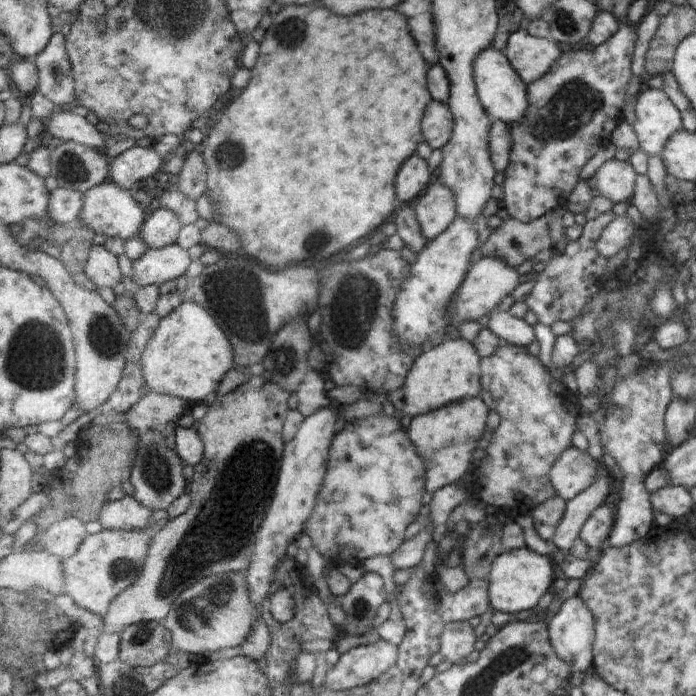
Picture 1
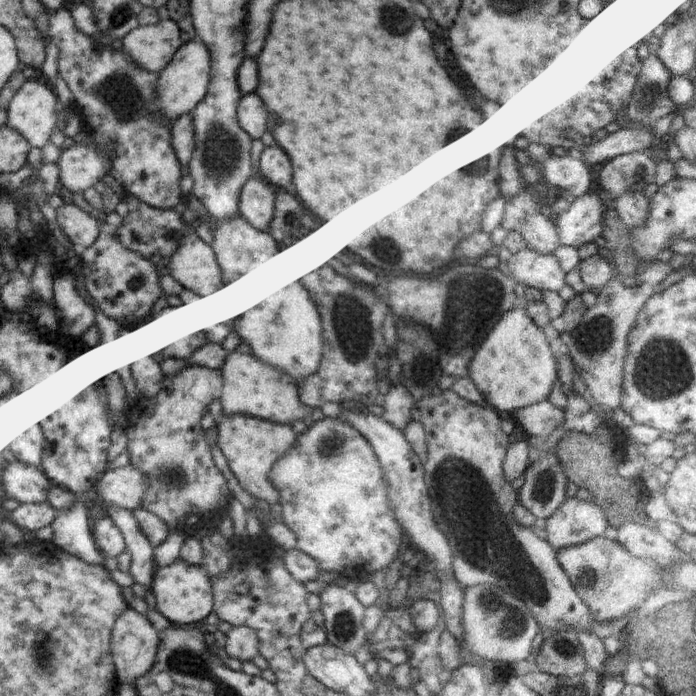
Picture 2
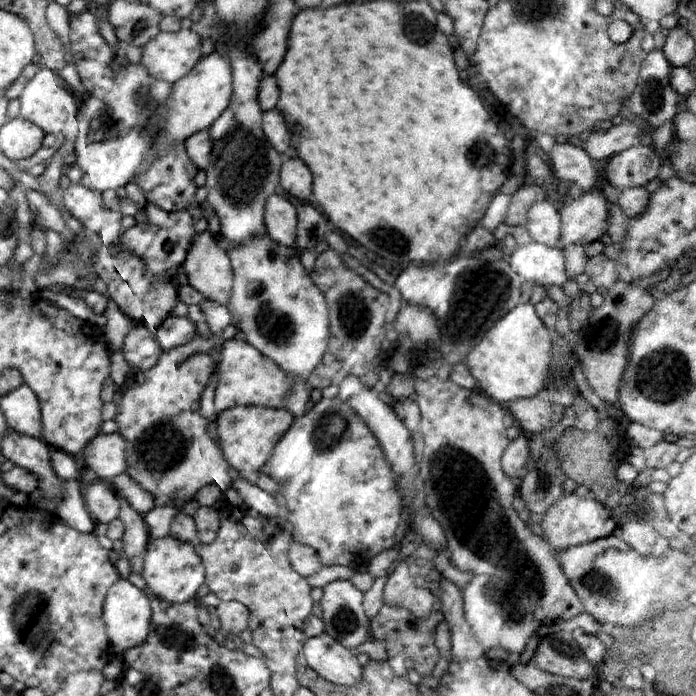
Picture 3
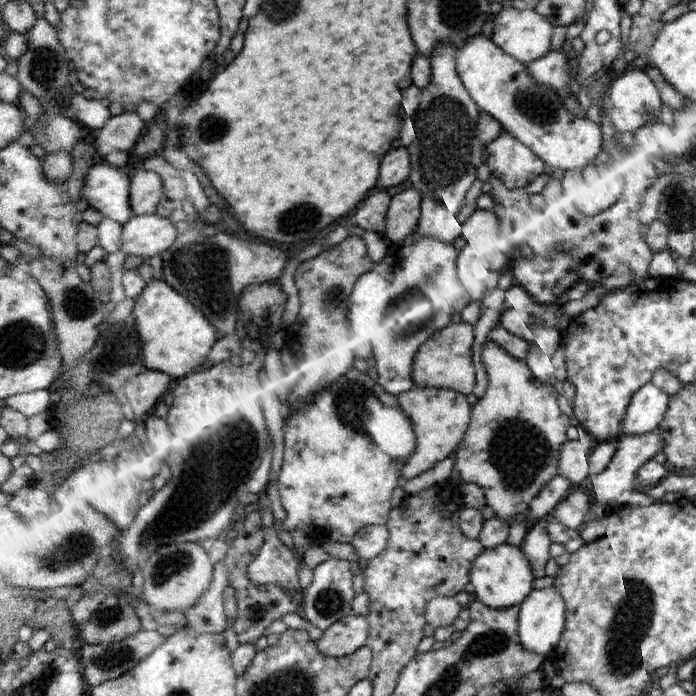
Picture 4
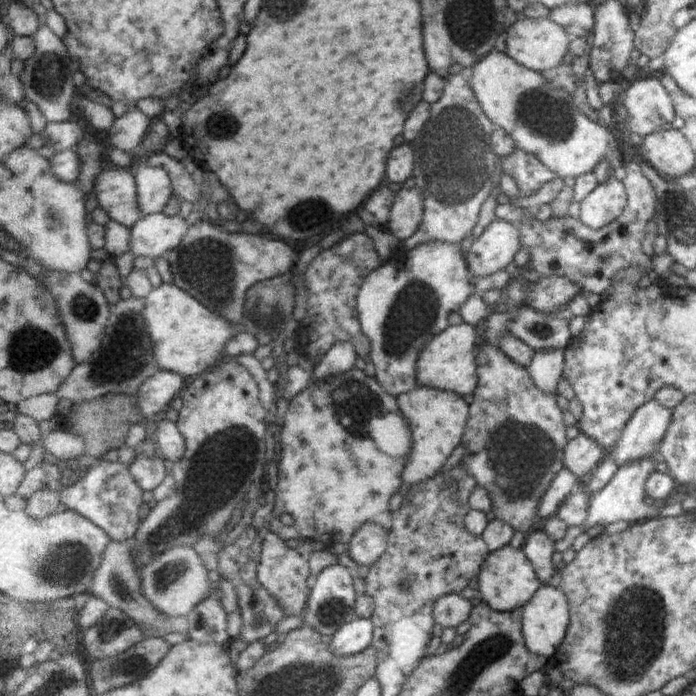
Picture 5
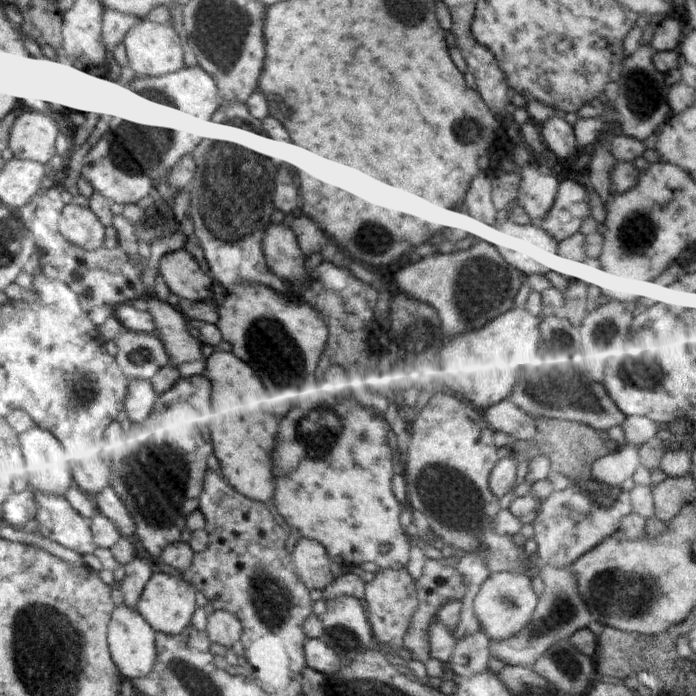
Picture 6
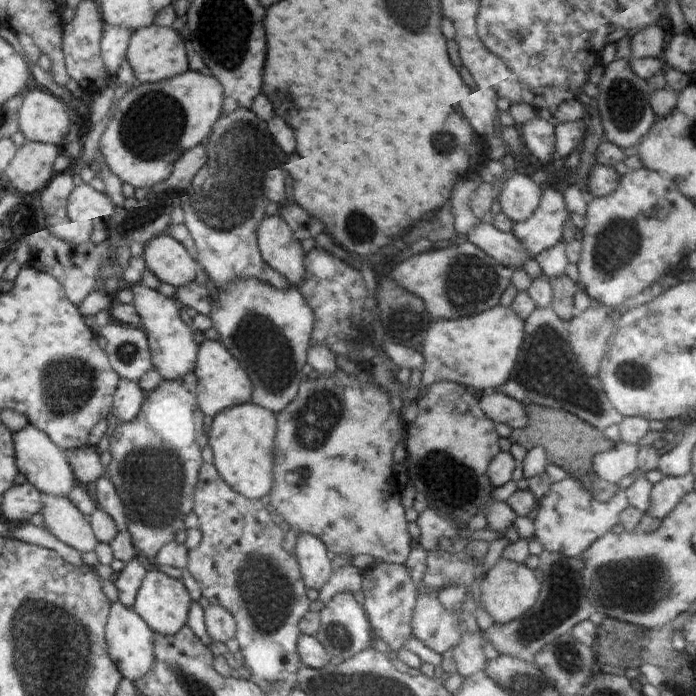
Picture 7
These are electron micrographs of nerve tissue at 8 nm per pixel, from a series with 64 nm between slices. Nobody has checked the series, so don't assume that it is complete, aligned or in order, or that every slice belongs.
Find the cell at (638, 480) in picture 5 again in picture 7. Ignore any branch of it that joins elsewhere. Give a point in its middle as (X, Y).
(63, 521)

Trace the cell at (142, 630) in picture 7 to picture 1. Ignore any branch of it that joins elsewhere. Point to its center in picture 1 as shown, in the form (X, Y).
(572, 630)

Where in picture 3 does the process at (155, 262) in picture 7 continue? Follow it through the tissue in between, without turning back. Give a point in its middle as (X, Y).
(207, 270)

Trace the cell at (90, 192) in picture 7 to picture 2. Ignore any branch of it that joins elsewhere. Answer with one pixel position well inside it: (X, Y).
(81, 229)

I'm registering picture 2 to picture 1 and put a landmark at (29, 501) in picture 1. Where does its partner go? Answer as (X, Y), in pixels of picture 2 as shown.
(670, 507)

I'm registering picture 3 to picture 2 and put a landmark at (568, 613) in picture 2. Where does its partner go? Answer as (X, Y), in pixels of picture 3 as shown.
(565, 612)

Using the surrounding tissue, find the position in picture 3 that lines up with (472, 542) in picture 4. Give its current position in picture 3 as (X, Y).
(202, 542)

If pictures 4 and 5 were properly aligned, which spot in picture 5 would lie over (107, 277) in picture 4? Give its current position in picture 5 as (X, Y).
(116, 280)

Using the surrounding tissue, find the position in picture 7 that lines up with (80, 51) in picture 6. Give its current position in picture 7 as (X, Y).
(80, 65)

